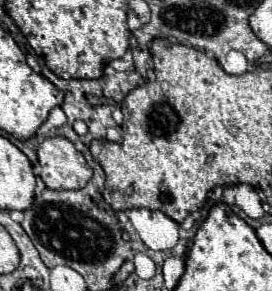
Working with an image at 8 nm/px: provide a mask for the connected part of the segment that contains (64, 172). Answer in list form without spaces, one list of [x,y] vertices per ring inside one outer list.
[[[62,136],[44,138],[42,144],[38,146],[38,160],[42,166],[40,178],[52,190],[80,190],[92,178],[92,168],[86,164],[84,156],[76,150],[76,146],[68,138],[62,138]]]

